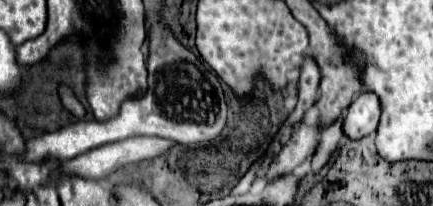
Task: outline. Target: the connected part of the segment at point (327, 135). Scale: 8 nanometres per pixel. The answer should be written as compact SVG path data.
M339 116L335 120L333 126L327 126L321 136L319 136L319 146L317 146L317 152L313 154L313 160L311 160L311 168L317 172L321 170L321 166L329 160L329 156L333 154L333 150L337 148L339 140L343 138L343 116Z

